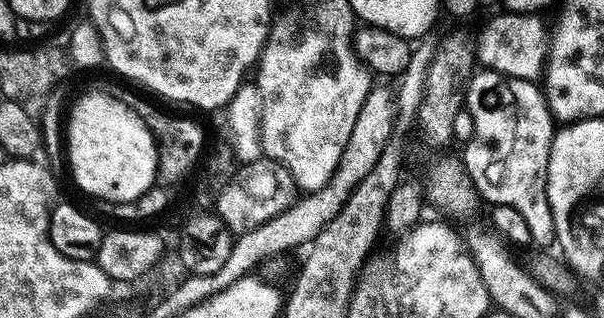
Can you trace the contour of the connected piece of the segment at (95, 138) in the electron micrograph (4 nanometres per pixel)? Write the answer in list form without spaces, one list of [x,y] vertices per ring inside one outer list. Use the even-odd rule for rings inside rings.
[[[87,93],[72,107],[71,118],[67,121],[67,157],[71,160],[71,173],[75,176],[76,183],[79,184],[89,196],[100,197],[101,200],[107,201],[106,203],[136,201],[146,189],[152,188],[152,186],[156,184],[155,169],[159,166],[159,150],[155,148],[153,135],[149,131],[149,127],[145,127],[143,120],[140,119],[124,101],[116,99],[112,94],[111,97],[107,93]]]

